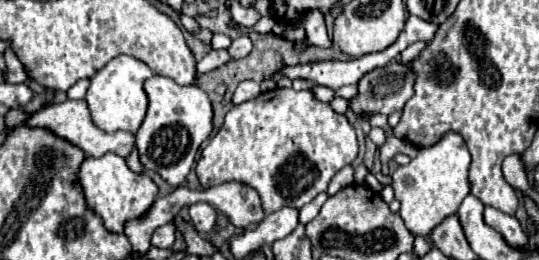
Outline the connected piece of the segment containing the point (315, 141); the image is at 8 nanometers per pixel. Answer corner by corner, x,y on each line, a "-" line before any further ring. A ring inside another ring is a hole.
276,88
262,92
254,100
234,106
226,114
222,128
210,138
210,142
202,150
202,156
196,164
196,174
202,188
212,188
216,184
230,180
240,180
256,188
264,212
272,214
282,206
302,208
304,204
314,200
320,192
326,192
332,176
340,168
352,164
356,156
358,156
356,132
342,114
336,114
328,104
318,102
310,90
294,92
292,88

